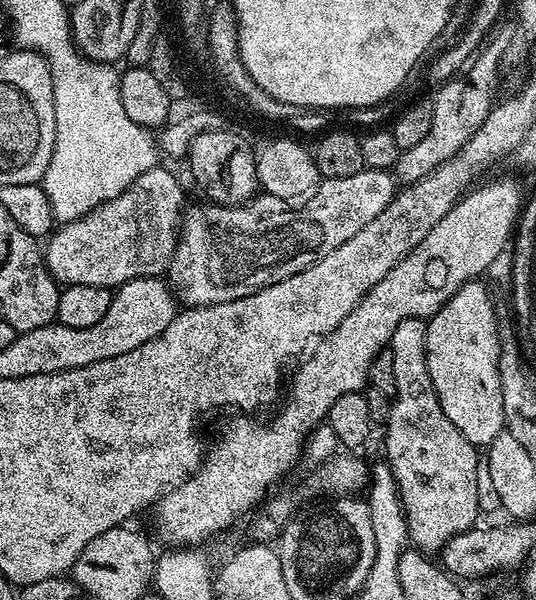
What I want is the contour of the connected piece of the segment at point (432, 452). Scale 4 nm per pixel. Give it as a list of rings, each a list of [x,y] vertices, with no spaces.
[[[415,317],[414,319],[402,319],[402,323],[398,323],[398,327],[394,327],[394,335],[388,340],[388,349],[392,353],[392,378],[394,379],[394,387],[396,392],[390,401],[390,415],[386,422],[388,434],[384,437],[384,449],[388,452],[386,463],[392,468],[392,474],[396,480],[396,486],[400,492],[400,502],[404,508],[406,515],[406,523],[408,524],[408,539],[415,548],[423,551],[428,555],[439,554],[444,548],[444,544],[450,539],[454,539],[454,535],[459,533],[467,533],[469,529],[477,524],[476,517],[481,516],[478,505],[478,484],[477,484],[477,466],[480,453],[477,446],[470,443],[470,439],[466,439],[466,435],[462,435],[462,431],[458,431],[458,427],[454,427],[454,423],[450,423],[450,419],[446,419],[446,411],[442,411],[442,403],[438,403],[438,395],[434,391],[434,383],[430,379],[430,367],[426,363],[426,331],[428,330],[428,321],[423,317]]]

